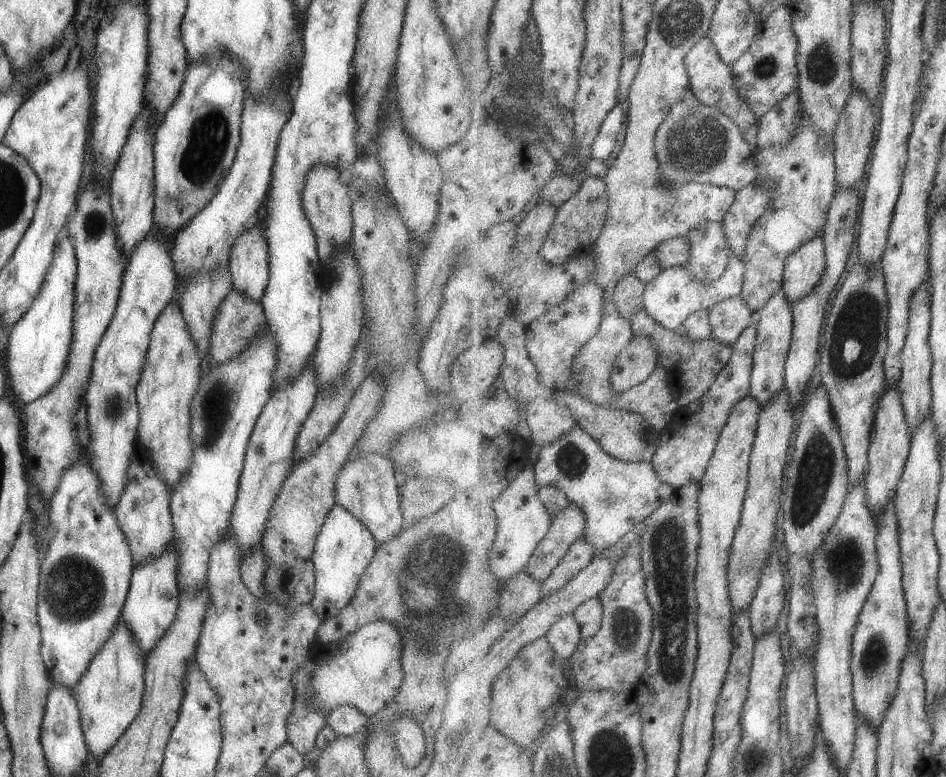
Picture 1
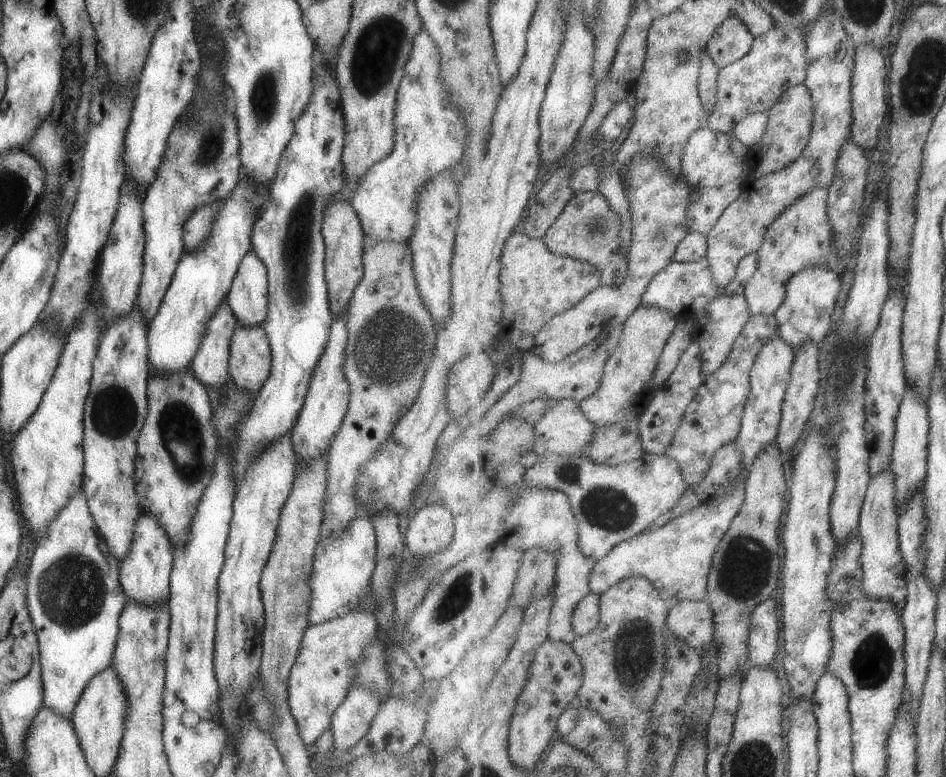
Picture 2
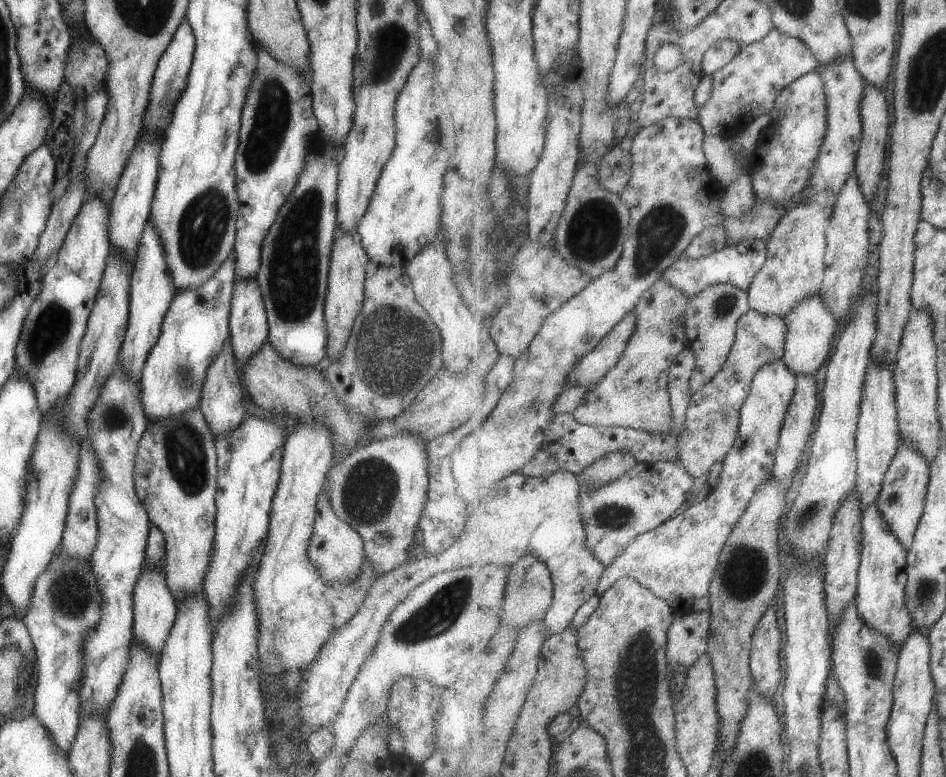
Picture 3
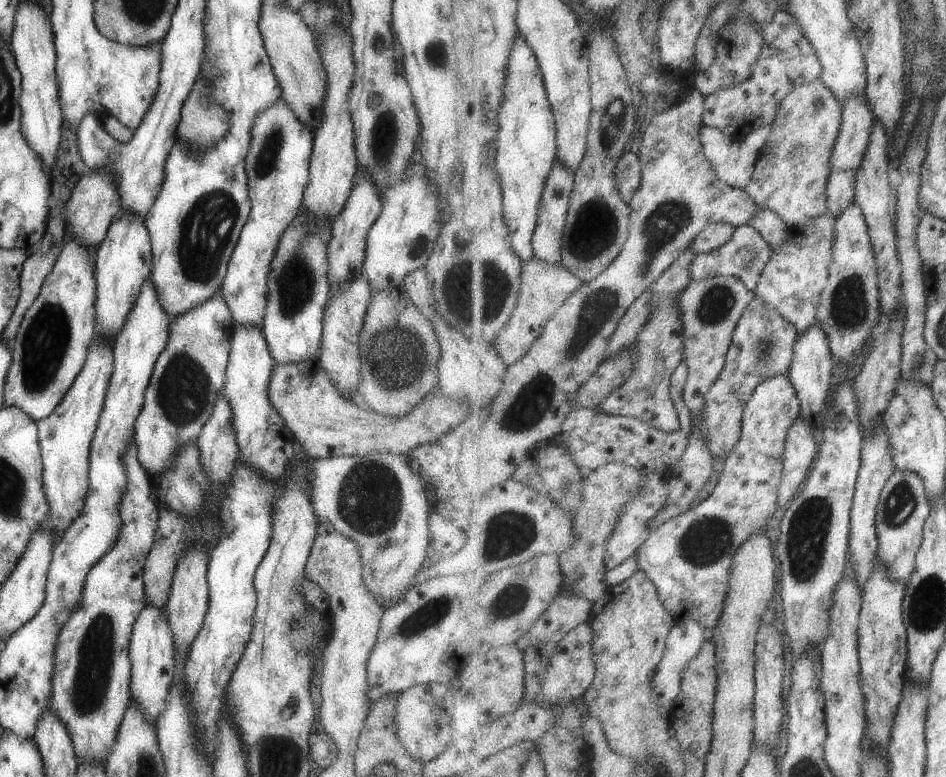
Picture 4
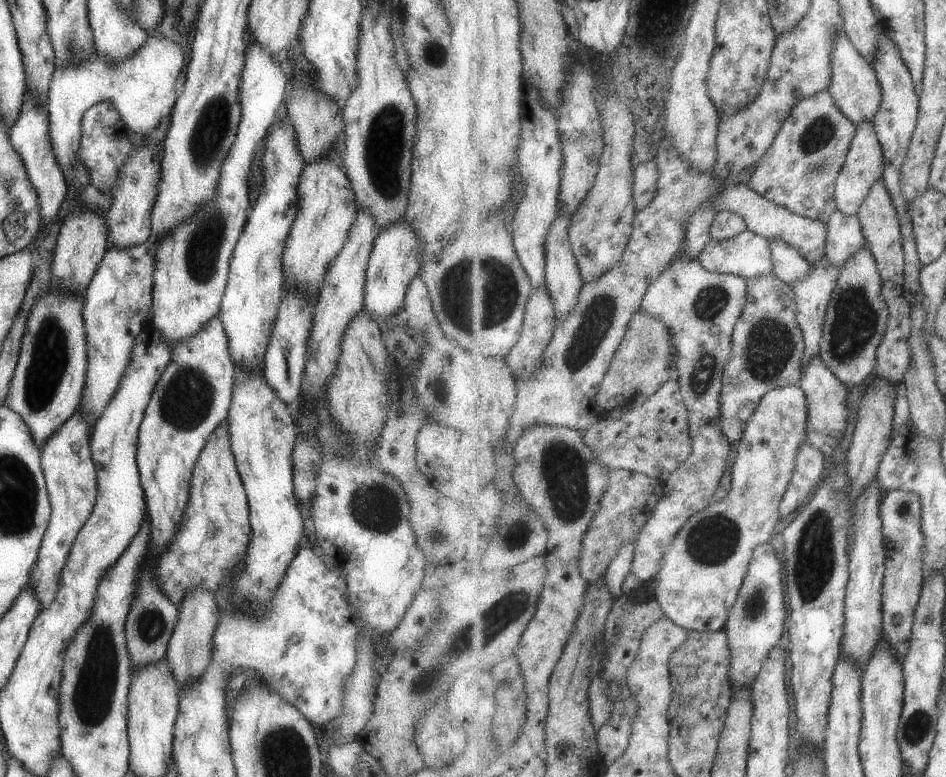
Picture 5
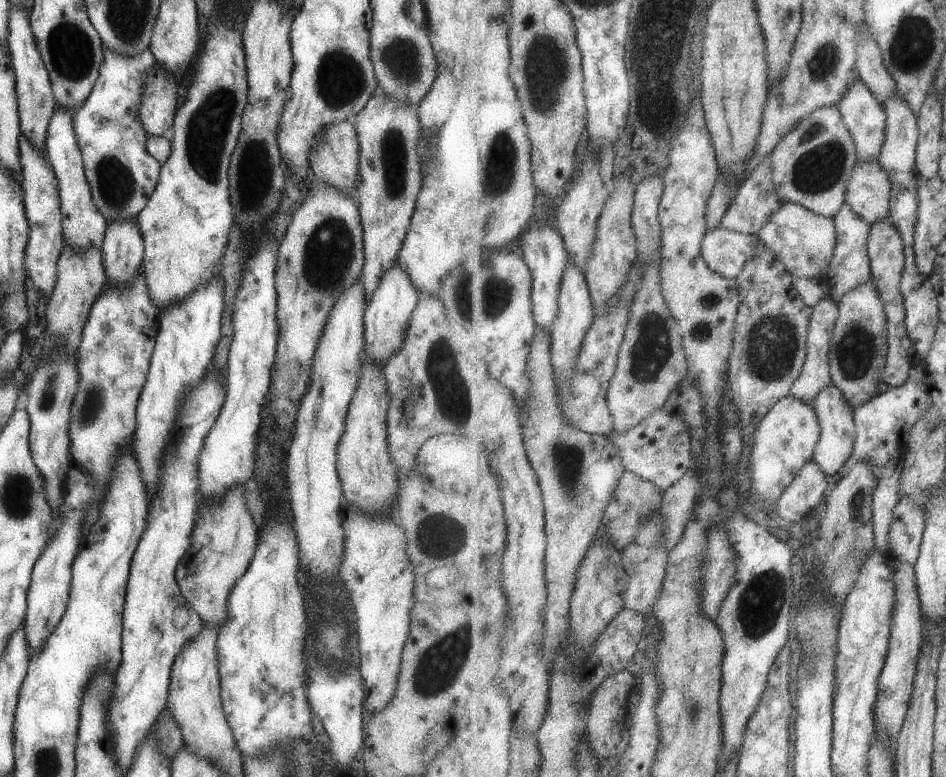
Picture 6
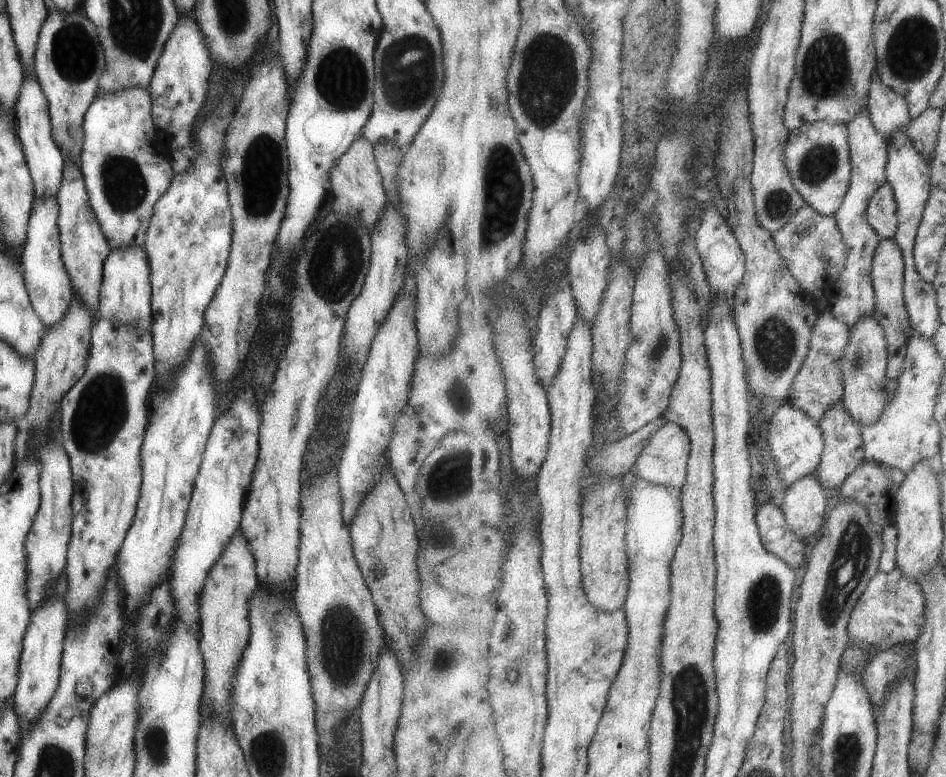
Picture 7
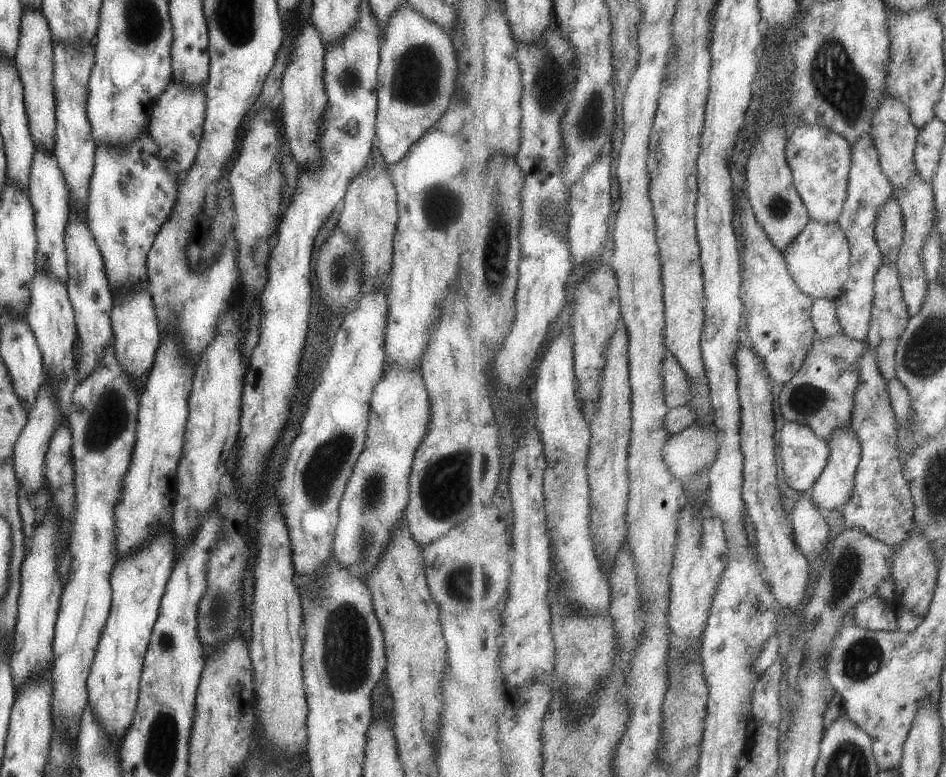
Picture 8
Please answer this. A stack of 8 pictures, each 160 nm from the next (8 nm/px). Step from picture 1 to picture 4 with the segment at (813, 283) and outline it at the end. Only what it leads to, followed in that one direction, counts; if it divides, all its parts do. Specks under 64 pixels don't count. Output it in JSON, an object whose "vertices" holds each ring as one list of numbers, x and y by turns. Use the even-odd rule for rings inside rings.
{"vertices":[[818,321,803,336,800,333,798,334,793,354,795,356,793,356,793,362,791,362,788,378,799,394,802,418,813,422,817,416,823,414,823,408,827,406,827,398,829,398,829,390,831,390,831,382,833,382,833,366,835,366,827,332,821,328]]}

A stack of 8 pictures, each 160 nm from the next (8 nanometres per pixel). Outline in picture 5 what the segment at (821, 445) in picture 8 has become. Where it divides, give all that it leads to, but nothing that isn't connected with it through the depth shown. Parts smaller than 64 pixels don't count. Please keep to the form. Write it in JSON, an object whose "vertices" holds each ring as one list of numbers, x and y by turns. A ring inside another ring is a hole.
{"vertices":[[797,384,789,385,784,387,774,388,771,392,768,392,763,398,762,402,759,403,759,408,754,412,749,423,746,426,745,436,743,440,739,442,738,455,736,460,731,464,731,490,729,490,727,496,718,503,711,503,709,507,703,509,700,513,692,516,687,524,678,532,675,537,674,544,669,551,666,552,666,556,663,559,661,570,658,572,658,588,655,590,657,594,656,599,662,606,662,611,667,615,675,624,680,627,686,628,688,631,699,631,699,632,719,632,723,631,726,627,728,616,730,615,731,609,739,598,739,593,746,579,748,568,750,567,751,559,753,558,753,551,760,544,769,543,771,536,775,532,775,526,779,522,780,516,780,503,785,496,787,489,790,486,791,479,794,478,794,470,796,469,796,461,798,460,798,452,803,446,803,443,809,440,808,438,808,423,810,422,810,408,808,406,808,400,806,392]]}

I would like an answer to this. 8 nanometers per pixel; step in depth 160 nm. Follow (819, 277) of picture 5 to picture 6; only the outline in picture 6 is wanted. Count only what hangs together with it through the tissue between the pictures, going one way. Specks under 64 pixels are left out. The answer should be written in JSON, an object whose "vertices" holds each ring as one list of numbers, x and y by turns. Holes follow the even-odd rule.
{"vertices":[[827,296,814,309,814,314,810,318,810,330,808,335,808,355,802,375,795,381,791,395,799,400,806,401,814,408,815,401,826,388,834,385,833,376,830,371,830,348,834,330,839,318,838,302]]}

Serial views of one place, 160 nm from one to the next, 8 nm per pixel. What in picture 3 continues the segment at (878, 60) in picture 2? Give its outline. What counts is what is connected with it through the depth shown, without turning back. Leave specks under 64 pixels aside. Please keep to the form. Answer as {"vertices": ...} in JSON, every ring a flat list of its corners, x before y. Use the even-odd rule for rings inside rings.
{"vertices":[[865,83,865,94,861,100,861,116,863,122,863,135,861,147,859,148,858,159,856,160,857,178,859,184,865,194,868,202,873,202,877,198,877,190,879,190,879,180,883,174,883,164,885,164,885,146,887,146,887,136,889,136,889,124,891,124,891,116,889,116,889,104,885,98,885,90,871,86]]}

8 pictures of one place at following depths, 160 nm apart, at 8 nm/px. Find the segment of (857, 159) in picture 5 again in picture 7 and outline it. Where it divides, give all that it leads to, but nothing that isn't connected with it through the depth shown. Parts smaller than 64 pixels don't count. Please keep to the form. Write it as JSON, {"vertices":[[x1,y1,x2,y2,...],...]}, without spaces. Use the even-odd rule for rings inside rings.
{"vertices":[[889,183,874,194,867,209,867,216,871,226,879,233,880,237,894,240,899,228,898,200]]}

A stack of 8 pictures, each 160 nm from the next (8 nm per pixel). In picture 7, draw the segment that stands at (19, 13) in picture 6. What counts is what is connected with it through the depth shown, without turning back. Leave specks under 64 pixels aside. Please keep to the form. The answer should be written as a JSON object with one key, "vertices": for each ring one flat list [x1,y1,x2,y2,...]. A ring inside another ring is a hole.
{"vertices":[[24,74,19,96,15,103,15,110,16,137,21,145,22,153,32,178,34,198,53,199,62,179,64,158,57,145,53,142,48,115,48,102,34,75,27,77]]}

